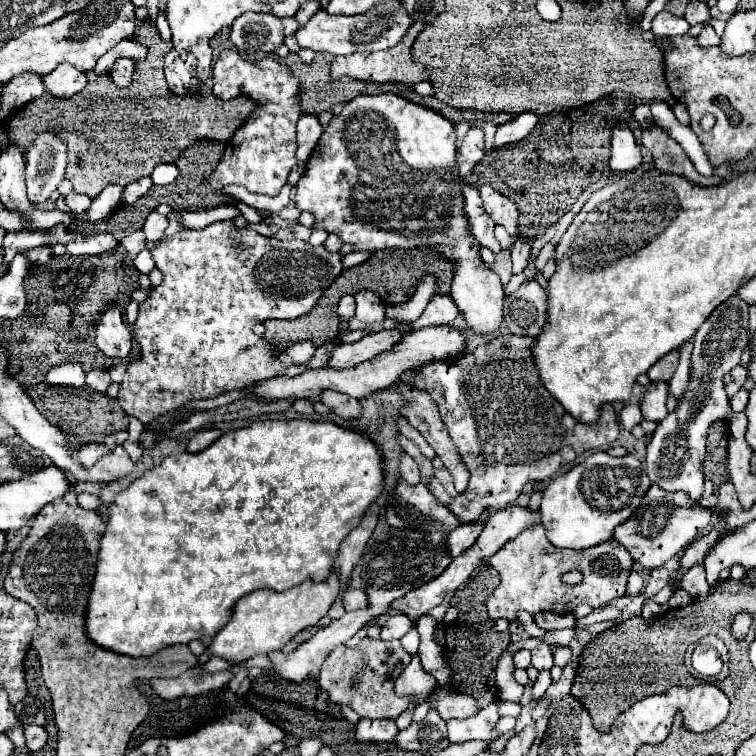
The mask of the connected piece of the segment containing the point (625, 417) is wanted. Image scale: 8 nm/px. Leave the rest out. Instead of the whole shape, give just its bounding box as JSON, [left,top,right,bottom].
[620,405,642,429]

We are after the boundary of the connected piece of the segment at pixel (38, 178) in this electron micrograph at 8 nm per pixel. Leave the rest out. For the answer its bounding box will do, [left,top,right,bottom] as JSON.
[26,133,66,197]

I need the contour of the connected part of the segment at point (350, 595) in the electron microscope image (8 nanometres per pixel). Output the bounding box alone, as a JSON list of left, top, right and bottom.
[342,589,368,611]

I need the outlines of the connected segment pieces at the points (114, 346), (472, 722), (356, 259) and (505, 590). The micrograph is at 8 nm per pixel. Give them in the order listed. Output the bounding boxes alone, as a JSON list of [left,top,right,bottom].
[[96,307,132,358],[448,700,500,743],[342,251,370,269],[484,525,634,621]]

